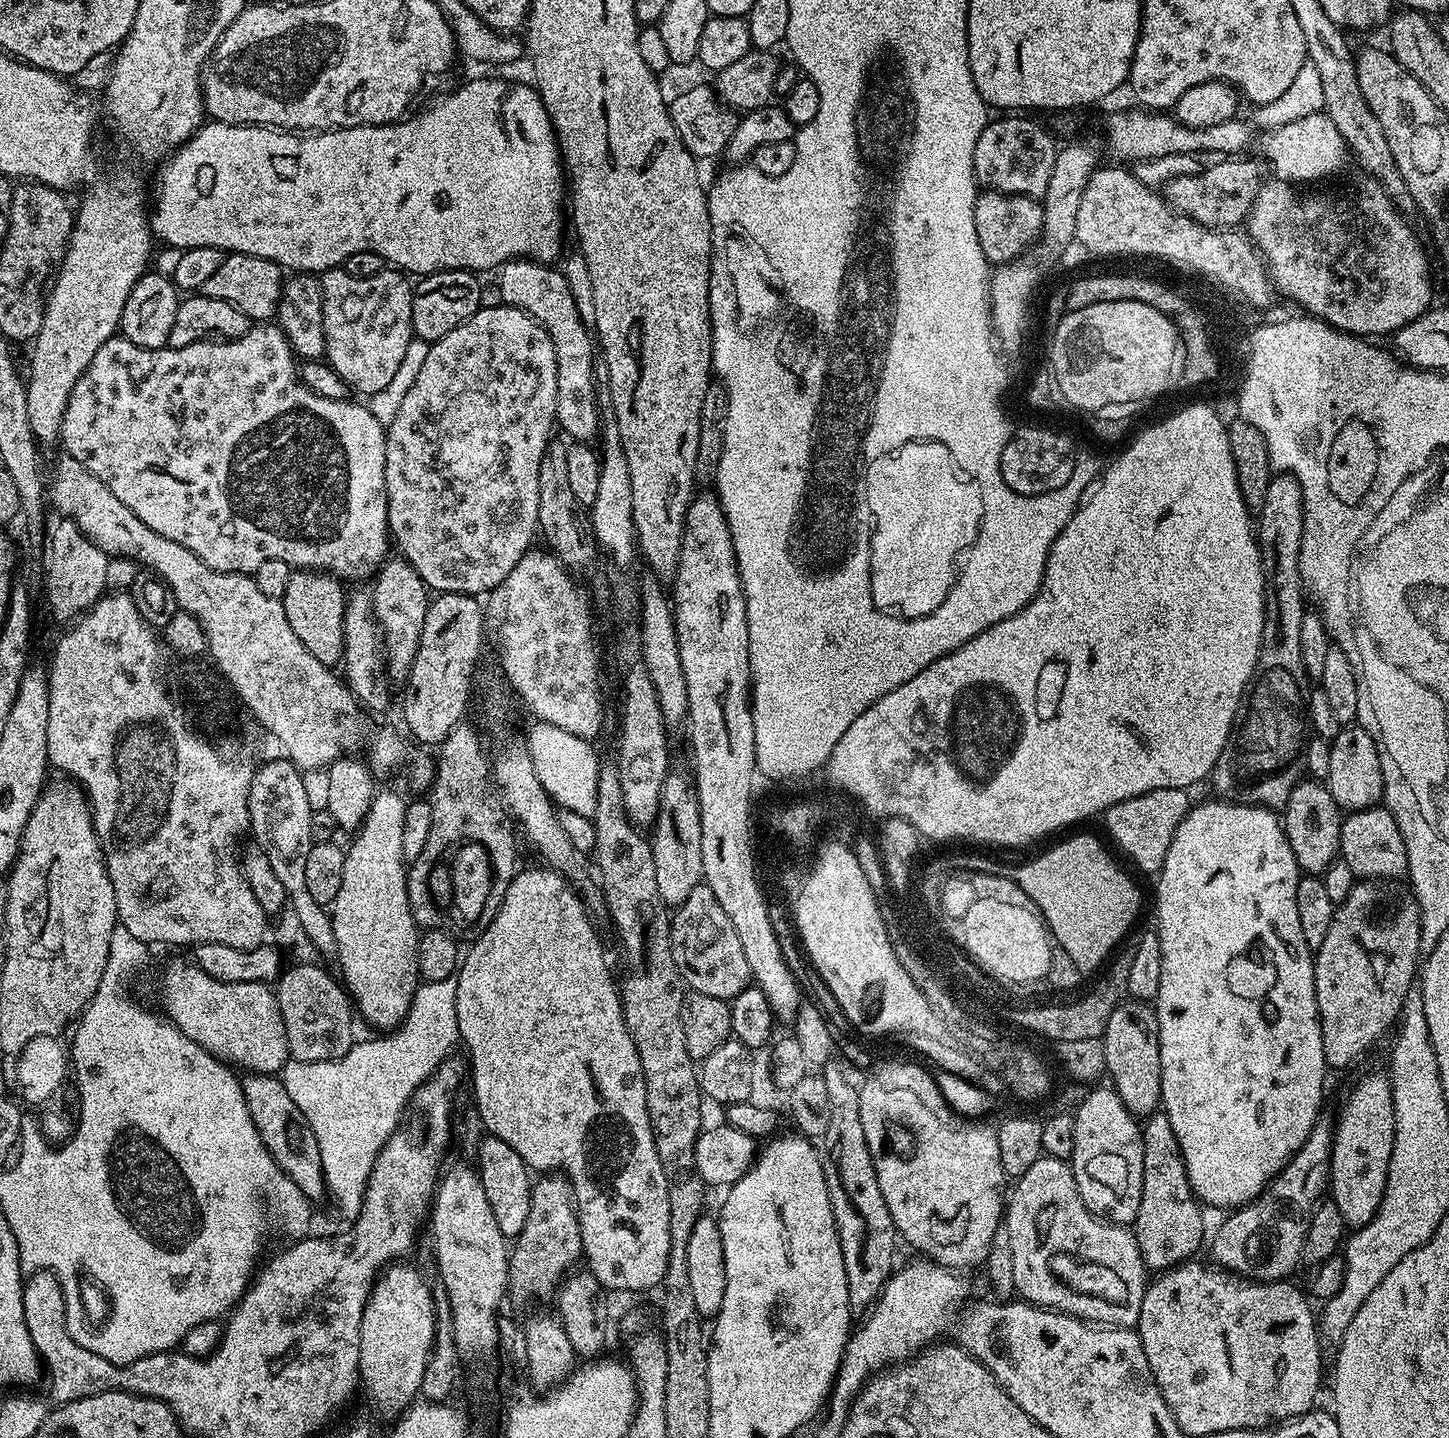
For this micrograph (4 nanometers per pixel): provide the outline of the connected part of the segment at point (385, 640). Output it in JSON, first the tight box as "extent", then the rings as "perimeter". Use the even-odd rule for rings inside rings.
{"extent":[371,558,430,681],"perimeter":[[[390,558],[381,565],[374,578],[376,592],[371,593],[372,615],[382,633],[382,660],[389,681],[407,681],[420,641],[420,627],[426,618],[430,590],[422,582],[418,570],[403,558]]]}

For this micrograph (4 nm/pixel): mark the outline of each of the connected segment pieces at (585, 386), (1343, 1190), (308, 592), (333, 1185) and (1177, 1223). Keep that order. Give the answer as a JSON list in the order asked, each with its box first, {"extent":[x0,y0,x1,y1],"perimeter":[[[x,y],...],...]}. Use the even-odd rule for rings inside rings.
[{"extent":[499,258,602,442],"perimeter":[[[513,258],[500,265],[499,299],[511,308],[521,308],[530,314],[550,334],[554,342],[554,354],[558,362],[558,402],[556,424],[572,436],[576,442],[592,442],[601,435],[602,415],[596,409],[596,368],[598,372],[598,348],[593,333],[582,318],[570,294],[570,282],[566,282],[563,271],[552,264],[541,264],[539,260]]]},{"extent":[1330,1072,1395,1229],"perimeter":[[[1380,1072],[1362,1077],[1345,1098],[1340,1108],[1340,1121],[1335,1121],[1332,1137],[1330,1200],[1338,1206],[1349,1229],[1366,1226],[1382,1206],[1395,1129],[1391,1079]]]},{"extent":[284,570,346,666],"perimeter":[[[323,570],[293,571],[290,582],[284,591],[284,609],[290,627],[302,646],[318,658],[318,662],[336,666],[344,659],[344,606],[346,603],[345,585],[337,577]]]},{"extent":[279,979,461,1222],"perimeter":[[[455,979],[442,982],[424,982],[412,996],[412,1005],[408,1017],[399,1028],[389,1031],[381,1040],[357,1039],[352,1049],[342,1058],[326,1062],[298,1062],[289,1059],[279,1073],[290,1098],[294,1100],[318,1140],[319,1153],[322,1158],[327,1195],[336,1199],[336,1208],[351,1222],[360,1215],[364,1205],[364,1194],[372,1179],[372,1167],[384,1144],[400,1127],[416,1089],[435,1072],[443,1060],[449,1059],[455,1044],[461,1043],[458,1030],[458,1014],[456,1013]]]},{"extent":[1134,1110,1205,1274],"perimeter":[[[1157,1110],[1143,1121],[1142,1131],[1144,1134],[1144,1165],[1142,1166],[1142,1202],[1138,1202],[1138,1214],[1134,1221],[1134,1231],[1138,1250],[1144,1259],[1145,1269],[1159,1274],[1165,1268],[1173,1268],[1175,1264],[1183,1264],[1184,1261],[1193,1259],[1197,1255],[1200,1243],[1205,1243],[1204,1216],[1202,1205],[1197,1200],[1190,1182],[1186,1178],[1186,1166],[1178,1146],[1178,1138],[1170,1127],[1170,1118],[1166,1118],[1163,1110]]]}]

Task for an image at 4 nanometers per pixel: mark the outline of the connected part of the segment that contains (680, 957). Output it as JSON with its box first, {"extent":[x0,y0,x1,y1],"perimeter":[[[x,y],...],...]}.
{"extent":[670,882,752,1002],"perimeter":[[[702,882],[695,887],[686,902],[675,909],[670,926],[671,956],[691,991],[730,1002],[751,985],[752,972],[743,953],[742,942],[707,884]]]}

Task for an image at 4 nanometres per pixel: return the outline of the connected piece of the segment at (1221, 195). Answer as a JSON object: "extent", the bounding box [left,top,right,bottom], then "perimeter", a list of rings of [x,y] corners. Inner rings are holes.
{"extent":[1162,158,1266,230],"perimeter":[[[1224,158],[1221,164],[1212,164],[1205,172],[1196,172],[1193,176],[1176,176],[1168,185],[1162,189],[1162,195],[1168,205],[1175,210],[1179,216],[1189,216],[1194,222],[1198,222],[1203,228],[1214,228],[1217,230],[1232,230],[1248,219],[1248,212],[1252,209],[1254,198],[1258,194],[1260,185],[1266,179],[1266,164],[1263,159],[1240,160],[1244,158]]]}

